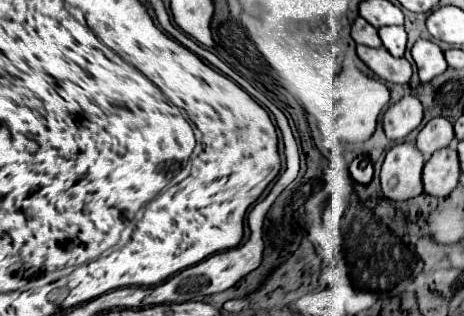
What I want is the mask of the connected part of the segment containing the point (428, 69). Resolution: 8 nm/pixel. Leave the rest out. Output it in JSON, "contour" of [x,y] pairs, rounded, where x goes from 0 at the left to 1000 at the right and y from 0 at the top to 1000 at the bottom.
{"contour":[[[897,127],[888,146],[888,184],[901,209],[905,259],[927,259],[935,241],[953,234],[966,215],[953,158],[927,127]]]}

